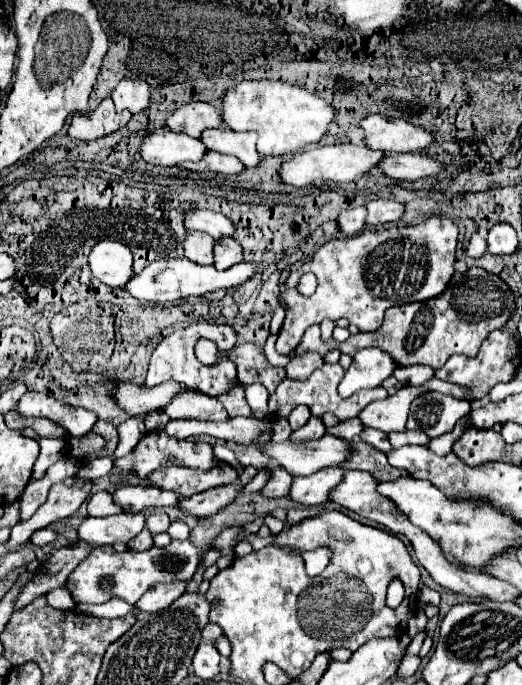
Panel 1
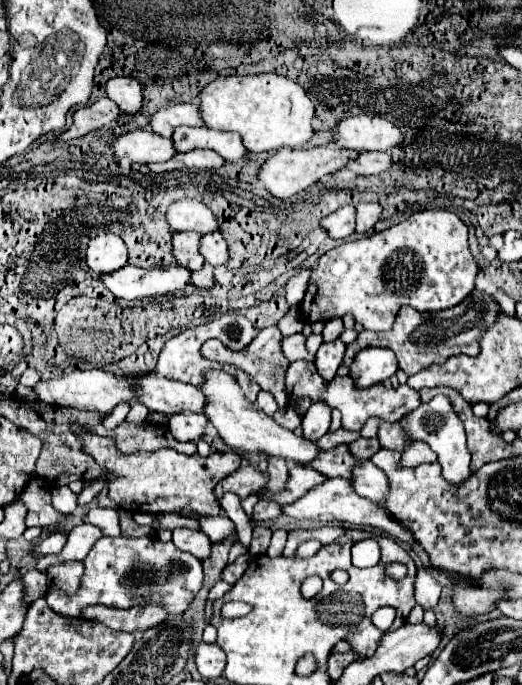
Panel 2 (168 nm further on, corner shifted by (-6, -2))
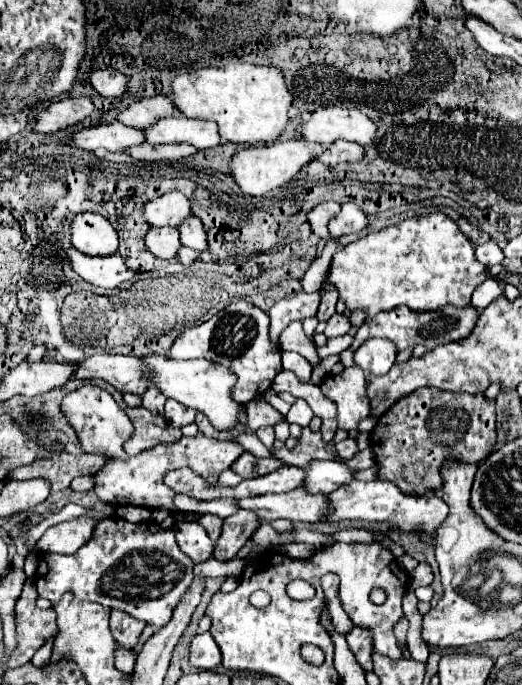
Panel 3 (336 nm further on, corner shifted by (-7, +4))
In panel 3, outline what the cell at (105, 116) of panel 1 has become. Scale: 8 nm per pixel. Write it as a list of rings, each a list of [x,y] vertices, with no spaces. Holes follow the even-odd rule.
[[[63,98],[35,114],[35,132],[57,132],[73,126],[93,112],[91,98]]]

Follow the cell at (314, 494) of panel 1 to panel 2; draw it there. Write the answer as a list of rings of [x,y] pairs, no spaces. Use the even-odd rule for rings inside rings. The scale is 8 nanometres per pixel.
[[[294,466],[290,470],[290,478],[286,484],[286,490],[280,494],[268,494],[272,500],[276,500],[278,504],[286,506],[290,502],[296,502],[298,498],[302,498],[302,494],[306,494],[306,490],[312,490],[314,486],[326,482],[328,478],[324,474],[318,474],[318,470],[310,468],[310,466]]]

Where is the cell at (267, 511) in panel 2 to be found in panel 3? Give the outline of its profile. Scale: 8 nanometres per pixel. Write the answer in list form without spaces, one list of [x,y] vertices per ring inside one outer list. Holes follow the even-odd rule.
[[[239,510],[237,514],[227,516],[213,556],[219,562],[233,560],[237,556],[237,552],[245,546],[245,542],[251,538],[251,534],[255,532],[257,526],[259,526],[259,520],[255,518],[253,512]]]

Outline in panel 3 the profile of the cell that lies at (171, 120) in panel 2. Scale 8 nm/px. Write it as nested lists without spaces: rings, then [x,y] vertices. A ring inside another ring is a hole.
[[[153,96],[153,98],[141,98],[133,102],[129,108],[117,114],[117,122],[129,126],[129,128],[147,128],[155,124],[159,118],[179,114],[171,100],[167,96]]]

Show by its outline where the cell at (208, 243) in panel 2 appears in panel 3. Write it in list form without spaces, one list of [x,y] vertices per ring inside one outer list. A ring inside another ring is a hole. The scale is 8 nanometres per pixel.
[[[189,216],[187,220],[183,220],[183,224],[179,224],[179,236],[183,246],[189,246],[197,252],[203,252],[207,248],[207,234],[203,230],[203,224],[195,216]]]

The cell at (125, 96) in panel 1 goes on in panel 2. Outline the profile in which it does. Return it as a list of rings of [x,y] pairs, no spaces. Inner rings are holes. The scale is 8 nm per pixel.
[[[122,76],[122,78],[110,78],[106,82],[106,96],[114,100],[122,112],[136,114],[142,108],[142,84],[136,78]]]

